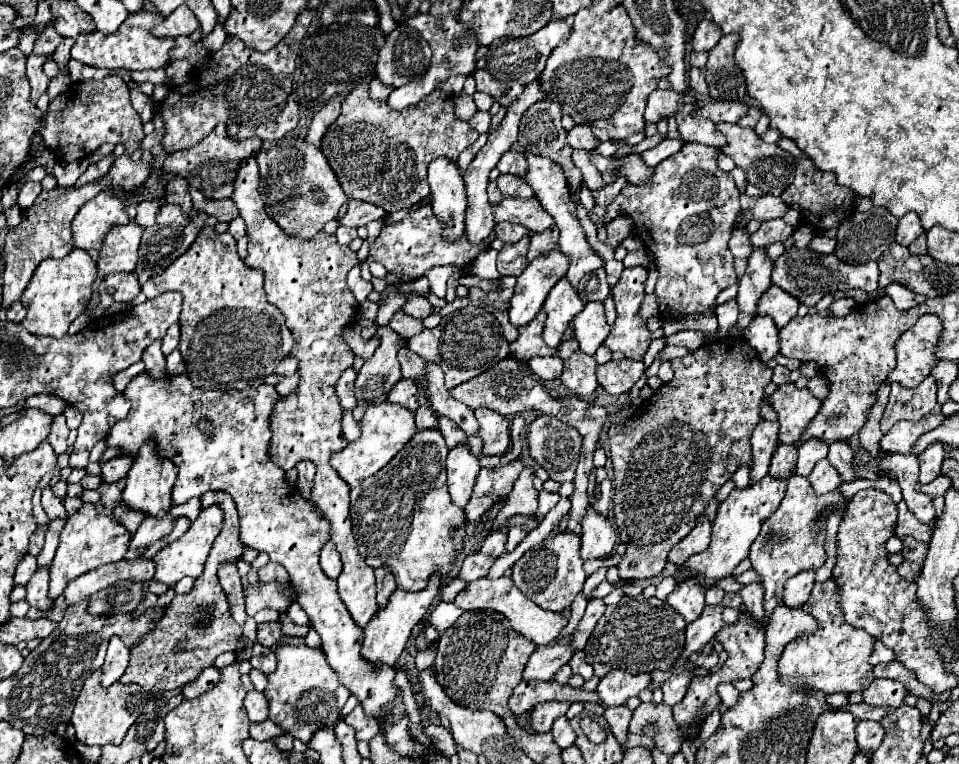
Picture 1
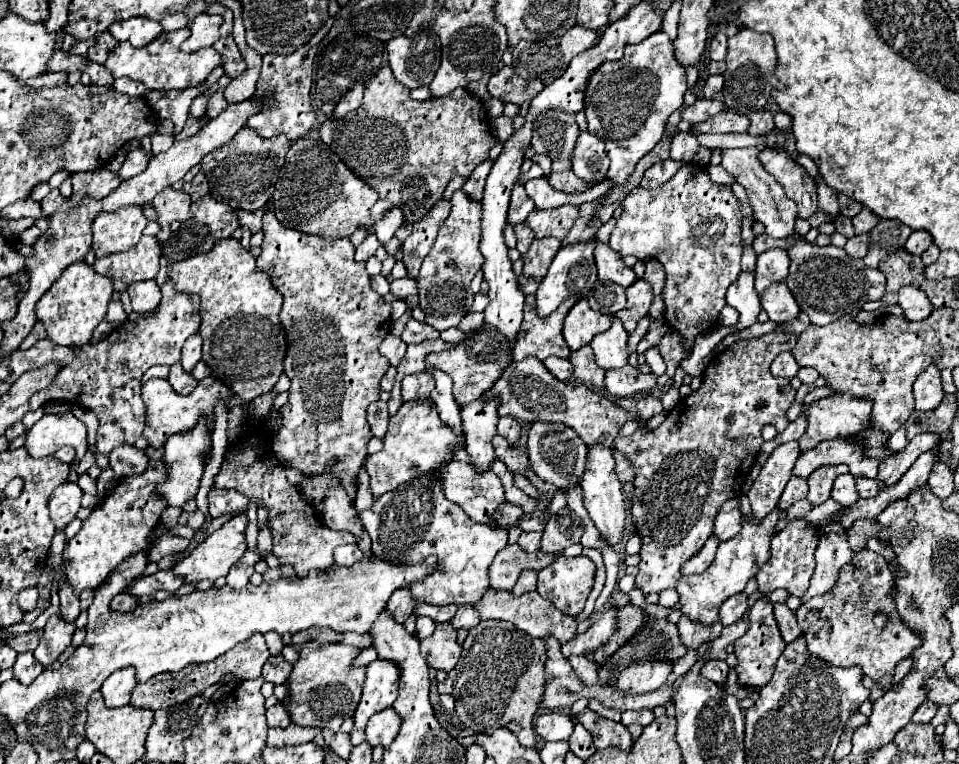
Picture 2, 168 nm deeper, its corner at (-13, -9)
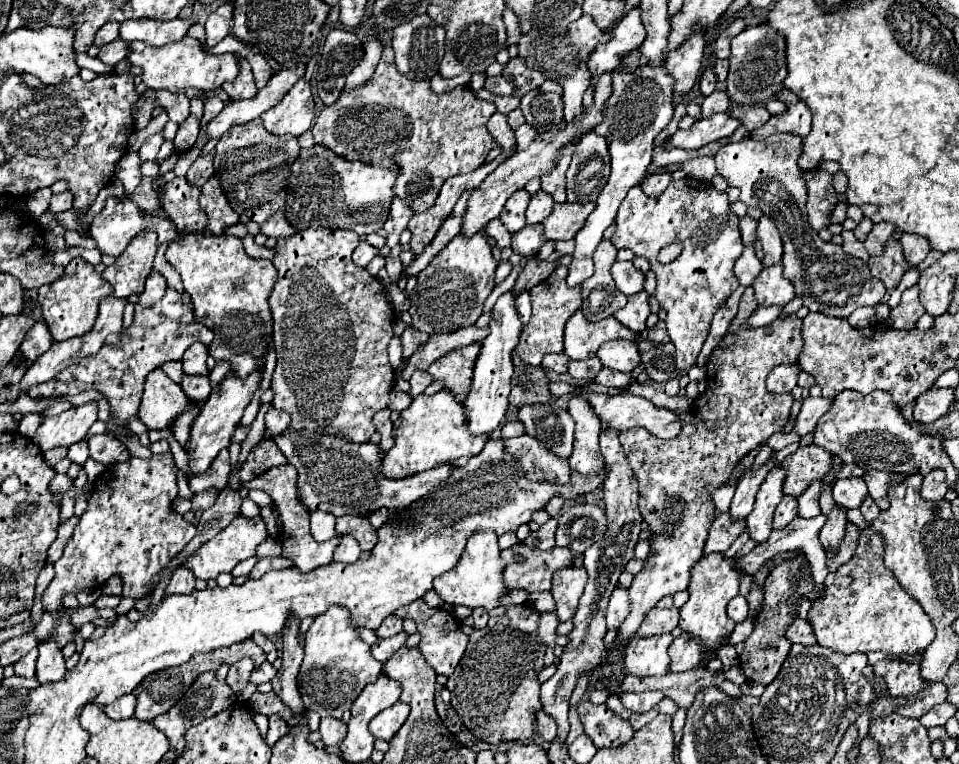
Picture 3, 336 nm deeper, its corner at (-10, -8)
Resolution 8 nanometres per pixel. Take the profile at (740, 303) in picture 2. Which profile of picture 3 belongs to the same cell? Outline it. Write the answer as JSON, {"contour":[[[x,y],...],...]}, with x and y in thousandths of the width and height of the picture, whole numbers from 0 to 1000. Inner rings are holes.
{"contour":[[[780,321],[780,323],[776,326],[776,331],[772,334],[772,339],[767,342],[765,357],[767,357],[770,368],[772,368],[772,373],[782,376],[782,373],[786,370],[786,365],[790,363],[792,355],[795,355],[795,344],[792,344],[792,339],[786,334],[786,323]]]}

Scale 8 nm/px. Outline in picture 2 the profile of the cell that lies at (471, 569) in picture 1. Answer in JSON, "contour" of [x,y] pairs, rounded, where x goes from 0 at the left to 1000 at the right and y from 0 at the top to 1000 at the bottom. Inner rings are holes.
{"contour":[[[529,712],[514,733],[510,743],[510,759],[512,770],[518,772],[535,772],[539,757],[543,754],[543,746],[558,746],[572,741],[579,736],[579,725],[570,723],[545,723],[541,712]]]}

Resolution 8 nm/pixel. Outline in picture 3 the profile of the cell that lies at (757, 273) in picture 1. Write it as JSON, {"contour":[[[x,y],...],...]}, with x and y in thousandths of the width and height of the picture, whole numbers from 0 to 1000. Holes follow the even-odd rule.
{"contour":[[[795,284],[790,289],[790,313],[795,315],[795,323],[797,323],[795,347],[797,349],[803,349],[803,347],[815,344],[815,315],[813,315],[811,300],[799,284]]]}

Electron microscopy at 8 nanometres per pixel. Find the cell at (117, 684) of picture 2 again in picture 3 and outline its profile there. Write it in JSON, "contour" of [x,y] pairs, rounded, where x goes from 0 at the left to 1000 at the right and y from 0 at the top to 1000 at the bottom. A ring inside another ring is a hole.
{"contour":[[[127,910],[119,920],[111,923],[108,933],[115,941],[133,941],[140,936],[140,925],[142,925],[142,912],[140,910]]]}

